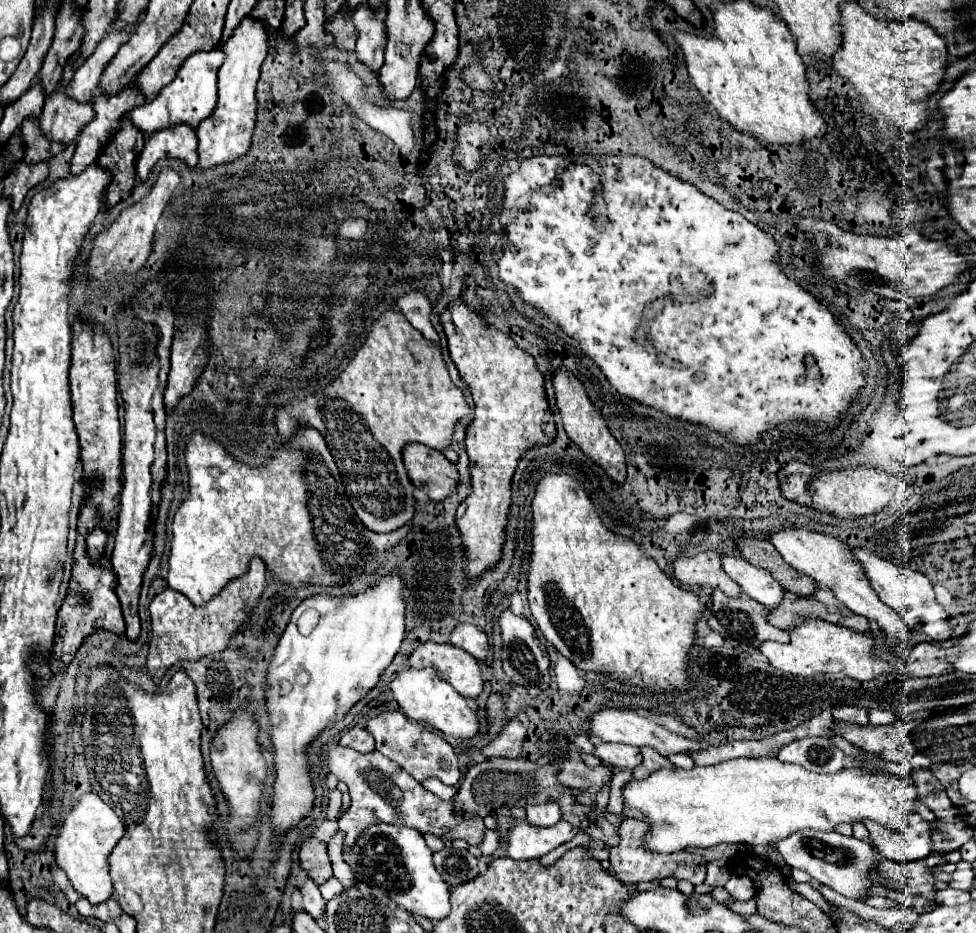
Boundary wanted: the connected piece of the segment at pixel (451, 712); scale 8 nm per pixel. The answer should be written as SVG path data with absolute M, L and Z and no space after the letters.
M406 668L390 682L390 690L400 710L416 722L426 722L454 738L470 738L478 732L478 720L472 704L468 704L468 700L460 696L450 684L440 680L434 668Z

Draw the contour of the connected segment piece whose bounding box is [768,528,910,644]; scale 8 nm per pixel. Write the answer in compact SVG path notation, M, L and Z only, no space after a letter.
M784 528L778 532L772 532L768 538L774 548L780 552L780 556L796 570L812 576L820 586L828 586L836 598L848 606L854 614L860 614L868 620L878 622L878 626L886 632L888 644L896 644L898 640L906 640L910 636L910 628L900 620L900 616L888 608L878 594L872 590L866 574L862 572L862 566L856 564L856 560L848 554L846 546L836 540L834 536L822 534L822 532L814 532L808 528Z

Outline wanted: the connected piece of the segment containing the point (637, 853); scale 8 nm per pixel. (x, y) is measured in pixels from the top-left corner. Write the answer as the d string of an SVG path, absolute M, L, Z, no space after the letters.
M626 818L622 820L620 828L618 828L618 836L620 836L620 844L610 848L610 866L614 870L614 874L618 876L620 882L624 884L636 884L642 880L660 880L666 876L674 876L676 880L688 880L694 886L702 884L706 878L706 860L704 856L696 854L696 852L676 852L676 854L652 854L646 852L642 848L642 836L646 832L646 824L634 818Z

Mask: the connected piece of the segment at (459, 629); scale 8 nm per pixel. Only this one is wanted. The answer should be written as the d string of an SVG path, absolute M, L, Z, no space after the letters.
M460 622L456 624L456 628L452 630L450 642L462 650L466 650L468 654L472 654L476 660L484 660L486 658L486 648L488 648L488 638L482 630L478 630L472 624Z

